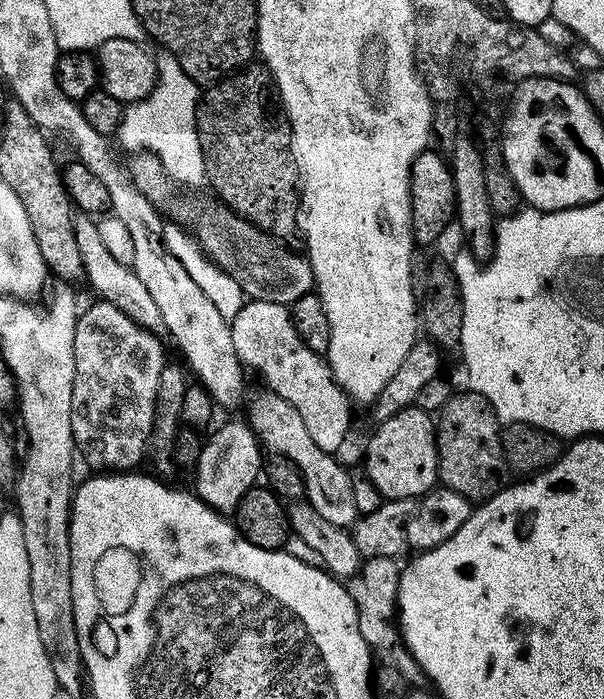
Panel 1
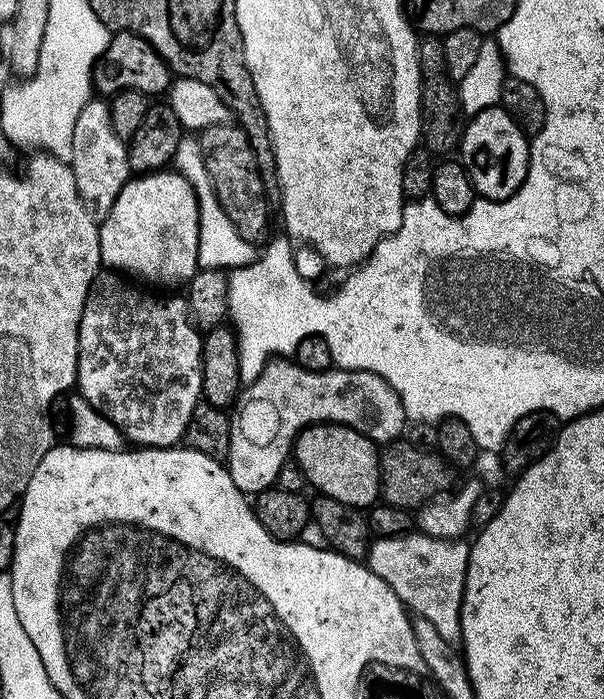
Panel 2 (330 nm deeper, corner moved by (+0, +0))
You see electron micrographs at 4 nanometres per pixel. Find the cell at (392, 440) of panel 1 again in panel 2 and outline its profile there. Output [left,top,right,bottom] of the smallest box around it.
[294,424,381,510]

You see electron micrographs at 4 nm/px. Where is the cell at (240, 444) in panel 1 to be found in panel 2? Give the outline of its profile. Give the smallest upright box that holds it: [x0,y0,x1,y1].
[226,358,409,494]

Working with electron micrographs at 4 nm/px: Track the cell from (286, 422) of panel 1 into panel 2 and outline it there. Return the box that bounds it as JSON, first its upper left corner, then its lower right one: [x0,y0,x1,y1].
[366,530,469,642]

